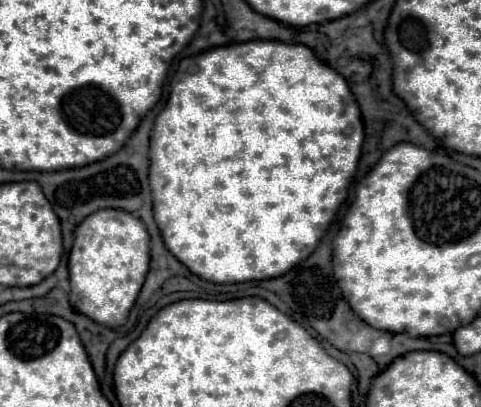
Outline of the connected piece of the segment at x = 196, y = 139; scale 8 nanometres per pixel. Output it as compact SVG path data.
M251 40L241 44L219 46L180 62L171 82L171 93L163 112L157 116L151 132L151 168L149 184L153 196L155 222L161 230L169 252L185 264L193 274L207 282L231 284L277 278L305 260L324 236L335 212L348 197L348 186L356 174L363 145L361 110L347 82L333 68L321 61L313 50L303 44L287 44L277 40Z

